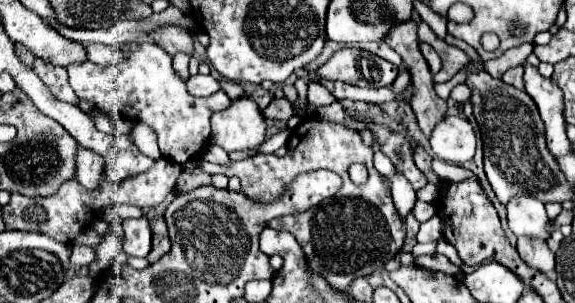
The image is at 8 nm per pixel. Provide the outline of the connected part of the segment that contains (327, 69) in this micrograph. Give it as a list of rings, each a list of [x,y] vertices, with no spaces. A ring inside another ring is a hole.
[[[347,47],[347,49],[341,49],[337,51],[327,63],[323,63],[315,73],[313,77],[299,77],[295,81],[295,89],[298,92],[298,101],[294,108],[305,108],[308,105],[308,101],[305,100],[307,95],[307,85],[311,81],[321,81],[321,79],[337,79],[337,81],[343,81],[343,83],[351,83],[351,85],[357,85],[357,87],[389,87],[393,83],[393,79],[397,77],[397,67],[385,59],[379,59],[377,55],[369,53],[369,51],[361,51],[361,49],[353,49],[353,47]]]

